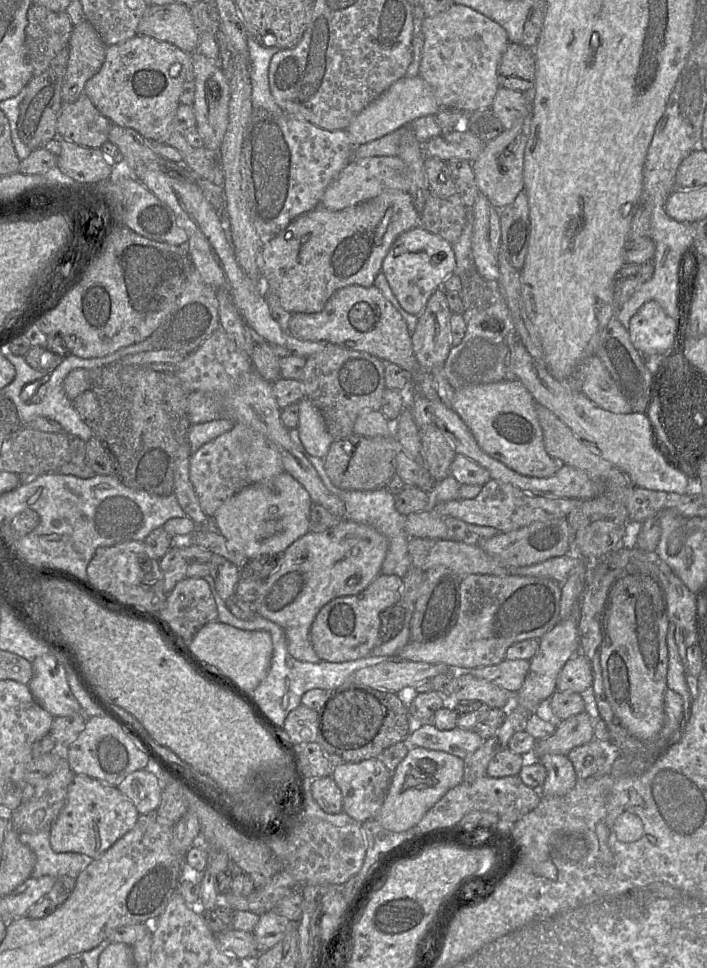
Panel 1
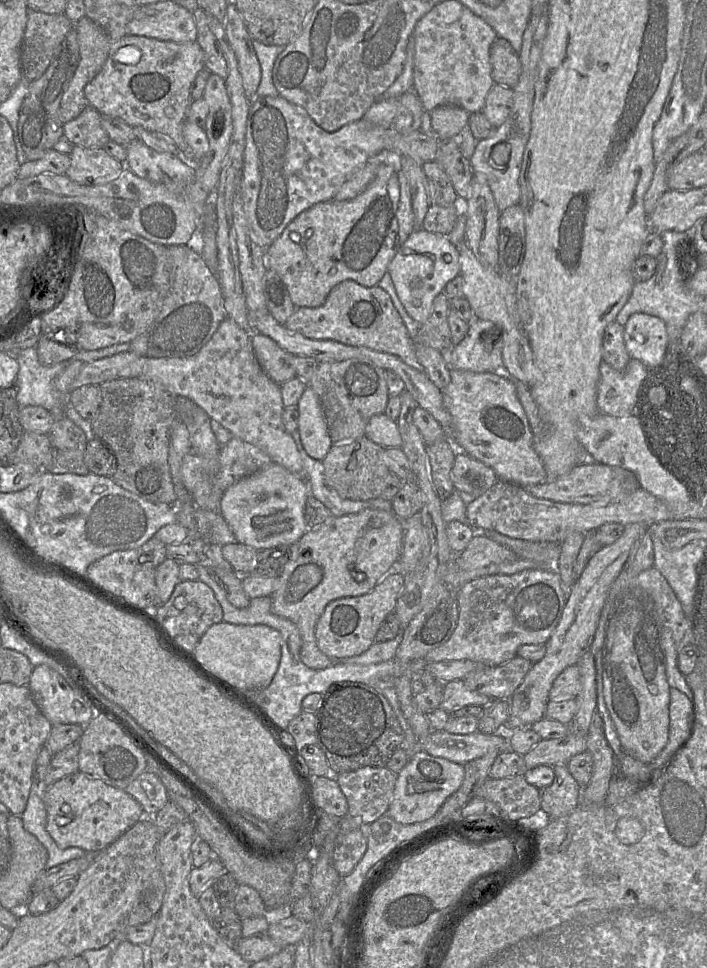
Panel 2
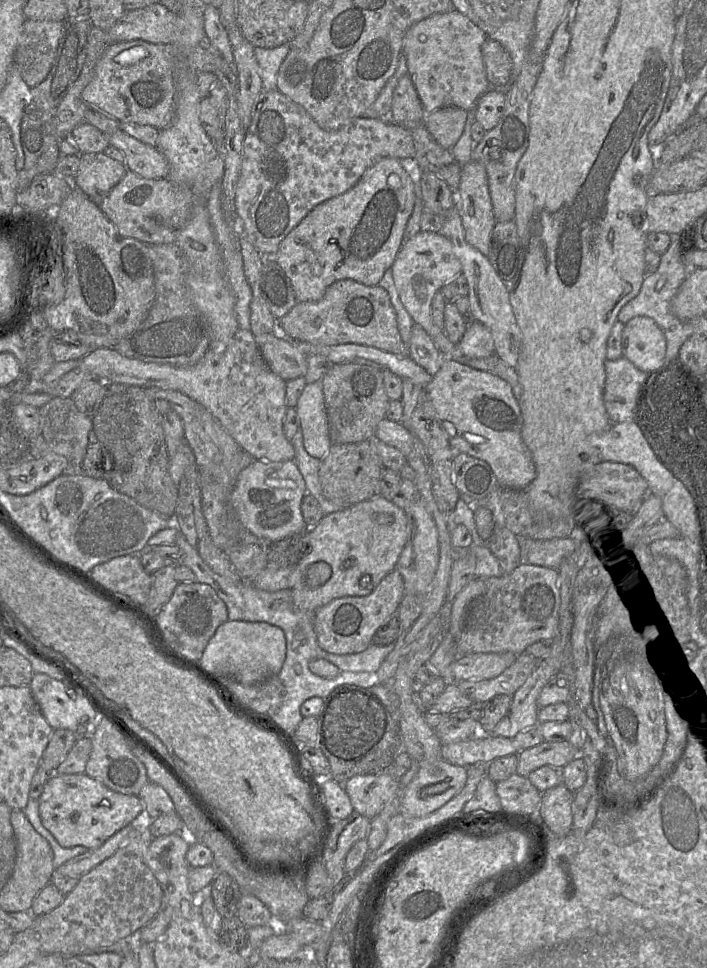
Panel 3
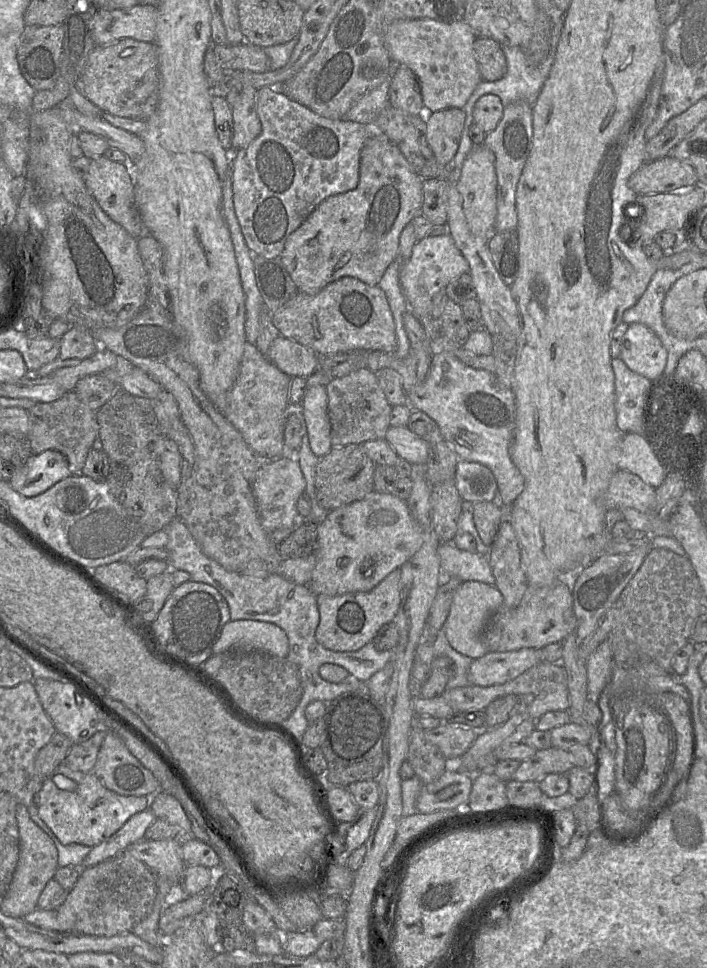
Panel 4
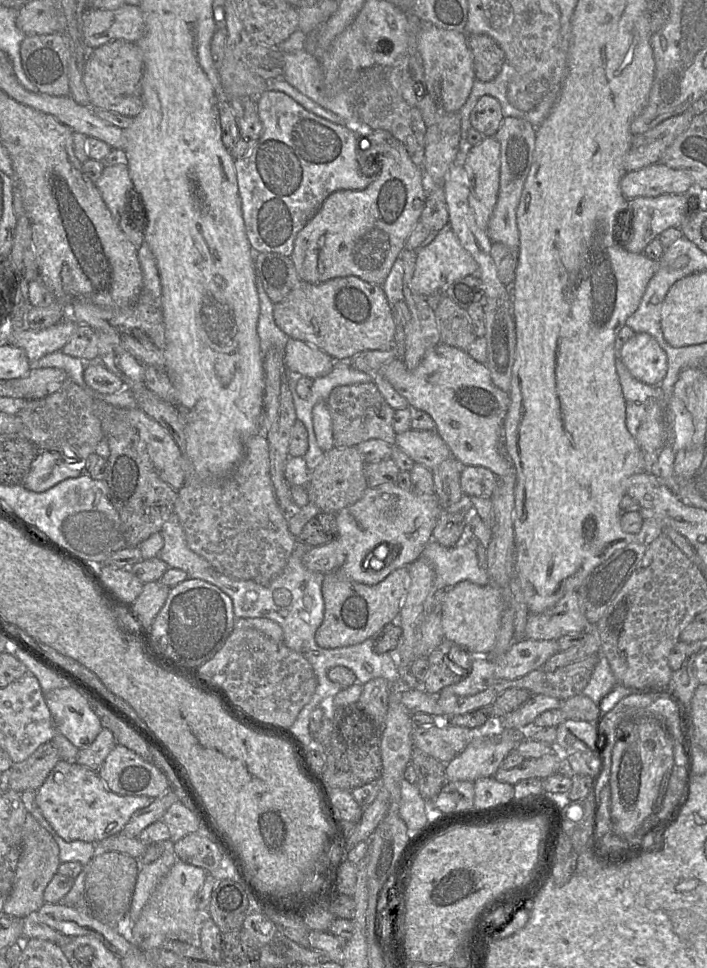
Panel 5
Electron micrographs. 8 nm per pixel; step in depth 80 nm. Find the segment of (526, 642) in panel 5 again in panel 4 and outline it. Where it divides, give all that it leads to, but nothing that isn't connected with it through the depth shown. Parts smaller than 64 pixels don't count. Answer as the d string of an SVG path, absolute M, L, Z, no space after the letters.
M521 648L506 652L487 652L473 659L468 670L472 685L491 686L508 682L540 662L540 649Z

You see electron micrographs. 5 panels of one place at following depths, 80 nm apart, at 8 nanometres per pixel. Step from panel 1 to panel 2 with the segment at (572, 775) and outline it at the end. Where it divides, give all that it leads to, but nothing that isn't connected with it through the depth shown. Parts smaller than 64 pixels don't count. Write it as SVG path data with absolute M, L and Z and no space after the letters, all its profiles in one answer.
M567 765L553 766L553 783L541 791L541 809L550 820L572 813L581 804L581 791Z

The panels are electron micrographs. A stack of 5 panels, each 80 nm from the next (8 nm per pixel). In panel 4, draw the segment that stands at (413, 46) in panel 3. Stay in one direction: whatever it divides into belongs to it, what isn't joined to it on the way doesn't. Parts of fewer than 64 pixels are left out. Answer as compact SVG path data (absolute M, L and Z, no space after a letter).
M434 19L398 20L384 33L384 41L394 64L402 64L418 79L425 111L462 109L482 81L473 44L477 38L464 20L445 23Z

